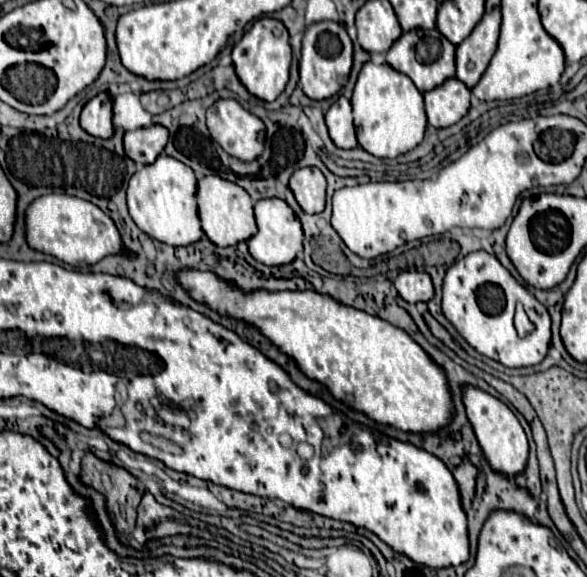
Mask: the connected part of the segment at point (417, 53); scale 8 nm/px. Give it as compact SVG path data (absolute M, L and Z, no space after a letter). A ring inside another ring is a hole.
M437 29L433 31L409 31L403 33L397 43L387 51L385 61L399 73L407 75L415 87L425 93L439 87L447 77L455 75L455 45L449 43Z

